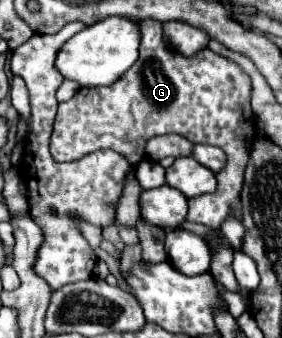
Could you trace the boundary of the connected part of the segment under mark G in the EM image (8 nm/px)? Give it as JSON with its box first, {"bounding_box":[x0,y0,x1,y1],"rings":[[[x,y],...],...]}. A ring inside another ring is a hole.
{"bounding_box":[50,20,256,230],"rings":[[[142,20],[140,56],[116,84],[100,88],[80,88],[70,100],[58,104],[50,152],[58,162],[78,160],[92,150],[110,148],[130,164],[138,164],[146,140],[160,134],[180,134],[190,142],[216,144],[226,152],[226,168],[216,174],[218,186],[212,194],[188,200],[188,220],[220,230],[228,216],[242,220],[242,178],[256,138],[256,116],[250,108],[250,78],[228,58],[204,48],[186,58],[172,50],[160,34],[162,24]]]}

